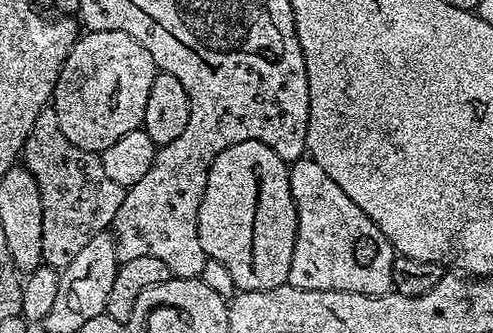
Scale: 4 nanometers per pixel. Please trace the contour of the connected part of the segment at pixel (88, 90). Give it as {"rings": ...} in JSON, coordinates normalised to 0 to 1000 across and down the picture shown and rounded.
{"rings":[[[185,93],[166,102],[136,183],[128,183],[103,300],[120,351],[120,387],[128,387],[128,411],[168,447],[203,459],[217,447],[217,435],[233,435],[249,399],[280,390],[290,363],[290,327],[298,327],[298,279],[306,279],[306,243],[320,210],[306,159],[298,159],[298,147],[290,147],[290,135],[258,99]]]}

